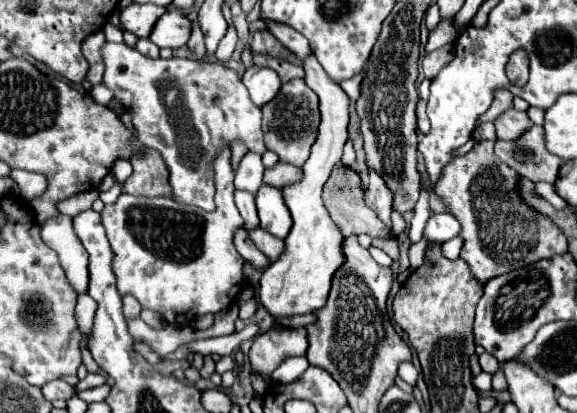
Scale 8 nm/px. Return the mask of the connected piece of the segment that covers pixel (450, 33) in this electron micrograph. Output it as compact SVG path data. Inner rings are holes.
M440 21L440 25L430 33L428 37L428 43L426 43L426 51L434 51L434 49L440 49L444 45L452 43L458 36L452 21Z

